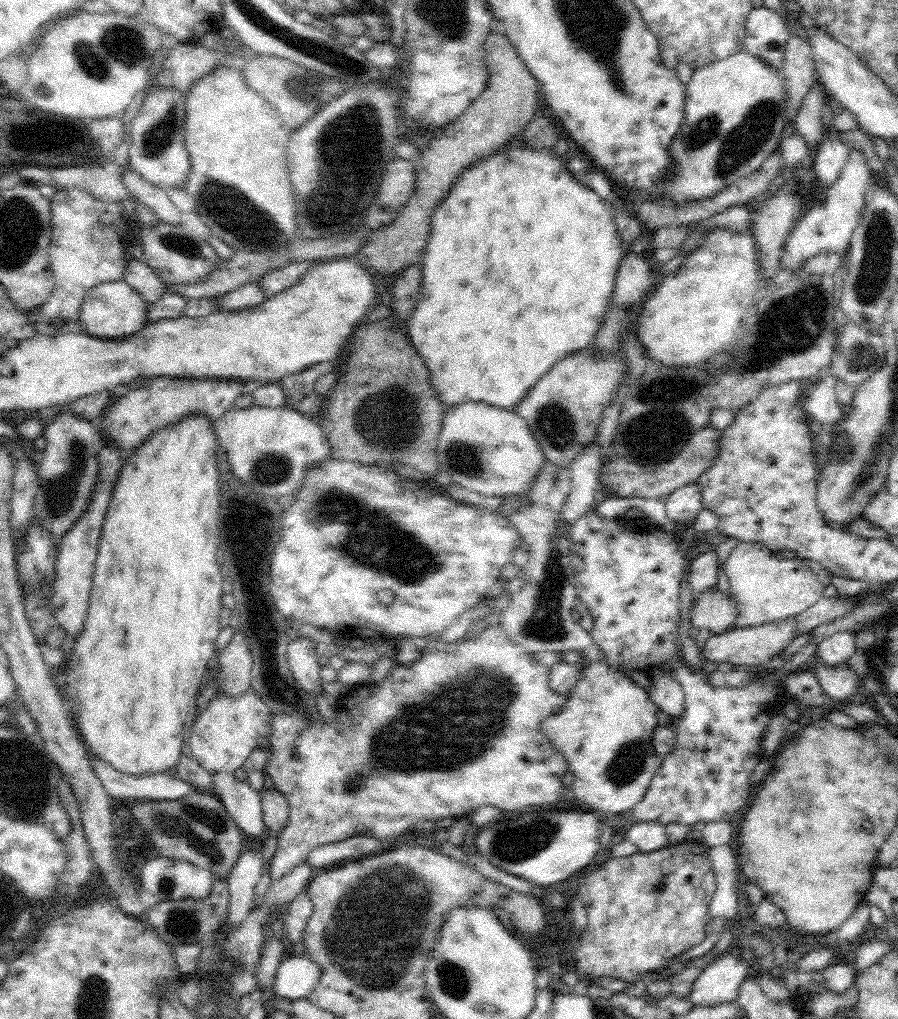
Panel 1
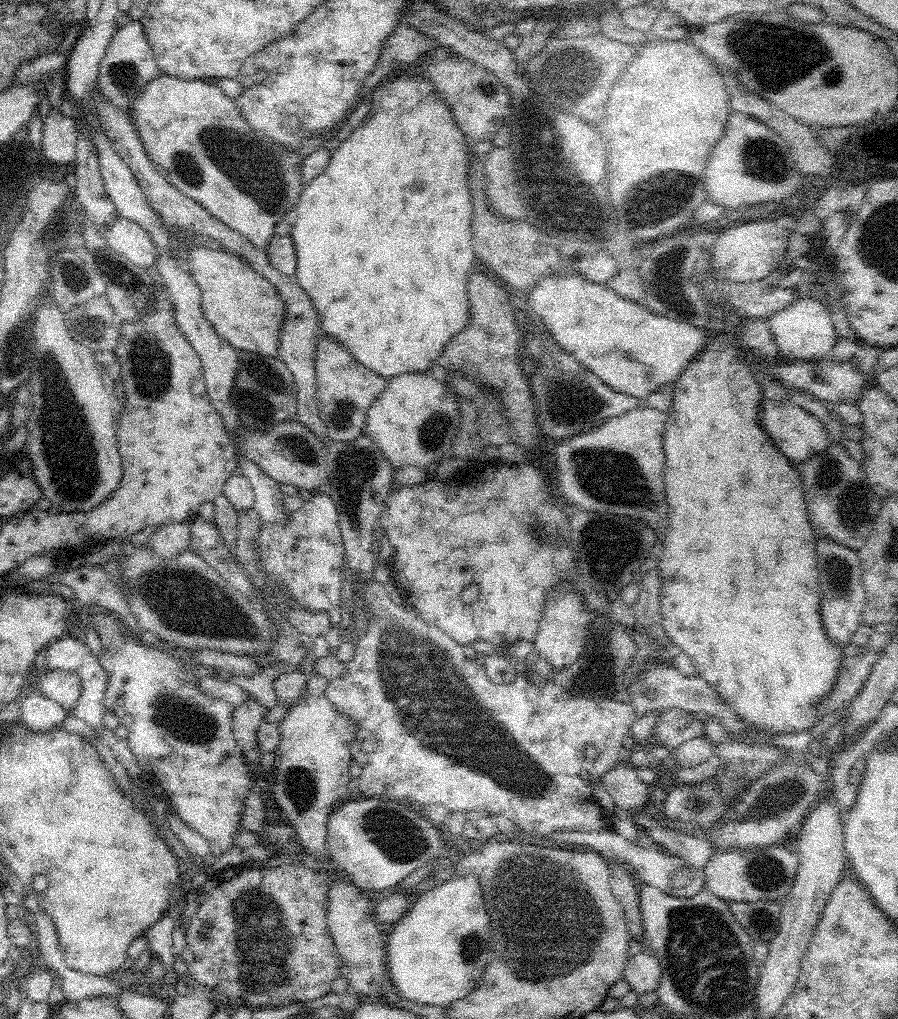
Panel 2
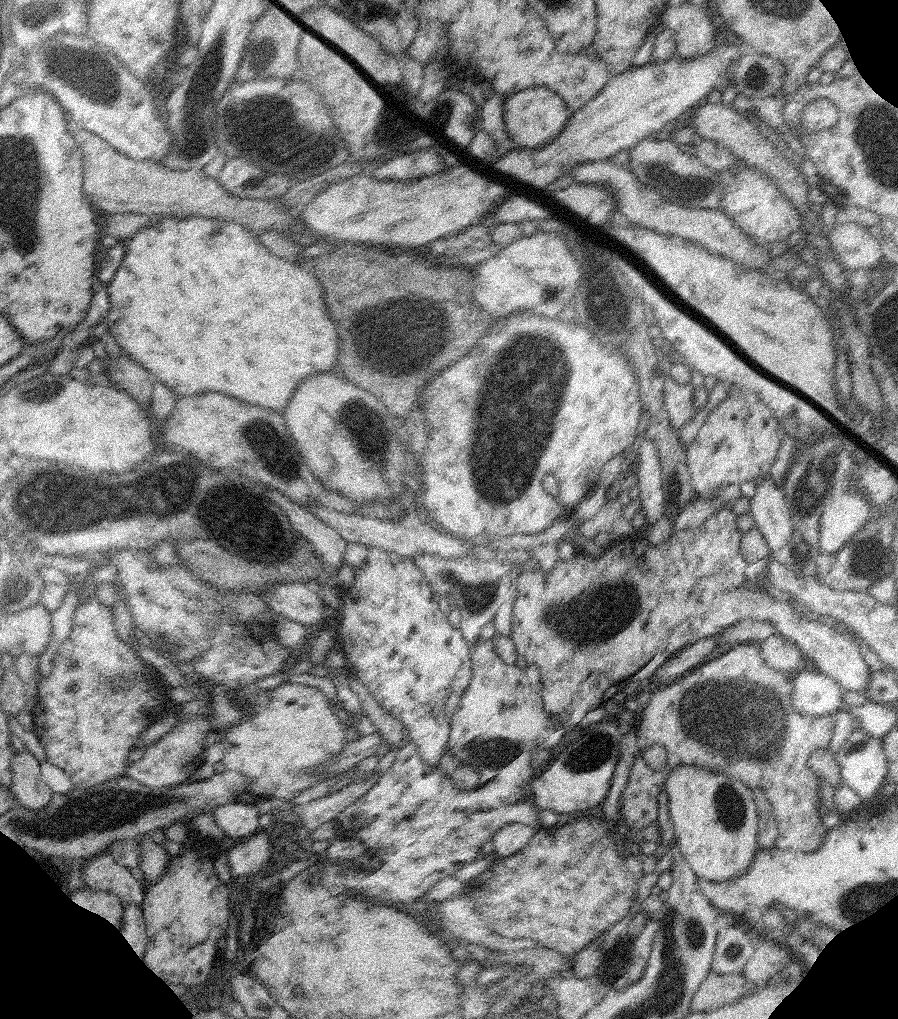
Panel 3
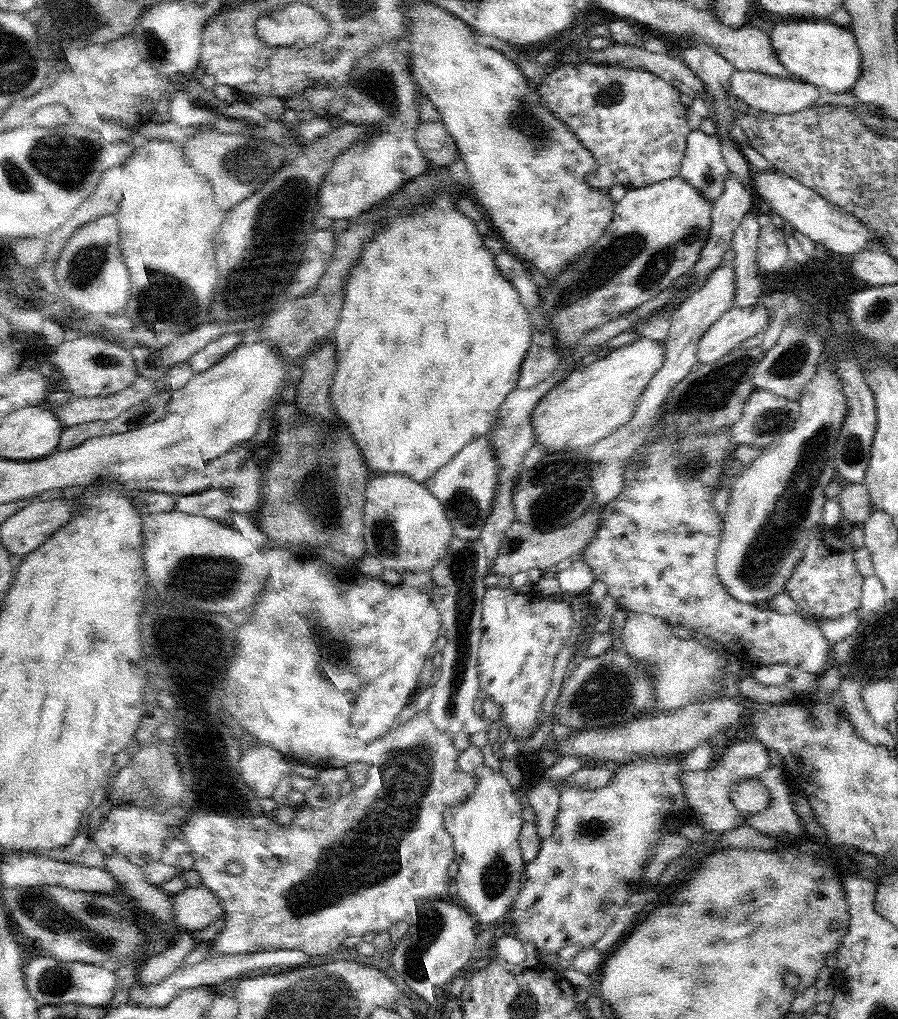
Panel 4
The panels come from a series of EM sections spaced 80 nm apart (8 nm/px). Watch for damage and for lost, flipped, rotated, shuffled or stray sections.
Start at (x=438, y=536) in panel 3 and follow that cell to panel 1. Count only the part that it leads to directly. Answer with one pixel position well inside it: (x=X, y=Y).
(x=585, y=470)

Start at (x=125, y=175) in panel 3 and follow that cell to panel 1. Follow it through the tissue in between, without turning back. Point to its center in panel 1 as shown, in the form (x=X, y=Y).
(x=501, y=115)

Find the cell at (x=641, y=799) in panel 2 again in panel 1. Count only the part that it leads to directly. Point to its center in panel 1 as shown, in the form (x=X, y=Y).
(x=276, y=809)

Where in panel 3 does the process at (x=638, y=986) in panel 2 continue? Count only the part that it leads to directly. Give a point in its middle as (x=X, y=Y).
(x=813, y=695)

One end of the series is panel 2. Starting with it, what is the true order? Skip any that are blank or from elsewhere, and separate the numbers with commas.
2, 4, 1, 3

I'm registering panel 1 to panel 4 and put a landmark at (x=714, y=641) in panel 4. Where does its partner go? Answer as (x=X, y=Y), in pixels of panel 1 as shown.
(x=807, y=560)

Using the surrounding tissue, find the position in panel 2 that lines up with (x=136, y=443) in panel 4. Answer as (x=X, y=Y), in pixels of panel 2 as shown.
(x=683, y=337)

